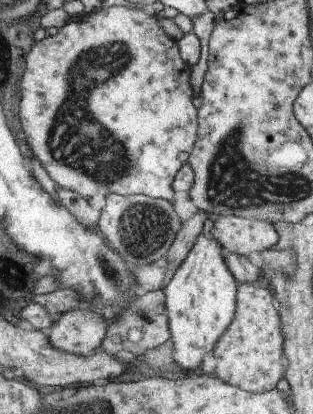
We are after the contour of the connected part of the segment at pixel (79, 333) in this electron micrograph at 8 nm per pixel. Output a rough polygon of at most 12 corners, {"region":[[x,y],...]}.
{"region":[[69,310],[53,319],[47,342],[67,354],[101,346],[105,318]]}

